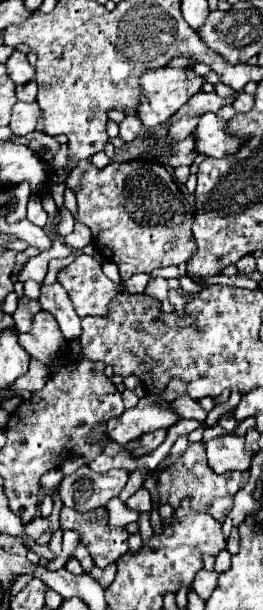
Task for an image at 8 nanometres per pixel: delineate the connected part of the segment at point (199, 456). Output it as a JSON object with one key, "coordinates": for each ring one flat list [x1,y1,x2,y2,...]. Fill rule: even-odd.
{"coordinates":[[189,443,187,451,171,465,159,467,157,473,157,493,159,493,159,503,161,505,171,505,177,509,185,497,191,499,193,511,199,513,209,513,217,521,223,521,229,509,233,507,233,495,247,483,247,473,225,473,217,475,213,469,209,469,207,459,205,459,205,445,199,443]]}

